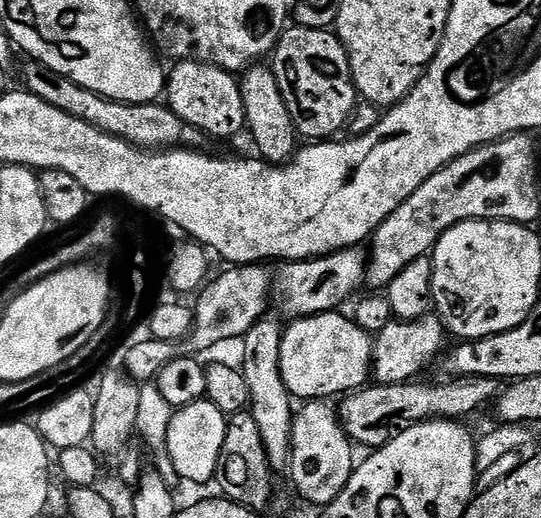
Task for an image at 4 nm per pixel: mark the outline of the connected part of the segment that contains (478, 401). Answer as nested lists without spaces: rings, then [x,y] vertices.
[[[466,375],[463,377],[451,377],[445,383],[420,383],[424,381],[413,381],[410,383],[381,383],[379,385],[368,385],[359,391],[353,391],[341,398],[338,403],[338,414],[344,432],[348,434],[353,444],[360,443],[367,449],[384,447],[398,433],[410,429],[419,423],[425,423],[428,419],[454,419],[457,421],[467,420],[467,415],[483,409],[487,403],[495,404],[499,400],[502,390],[501,380],[494,377],[478,377],[477,375]]]

